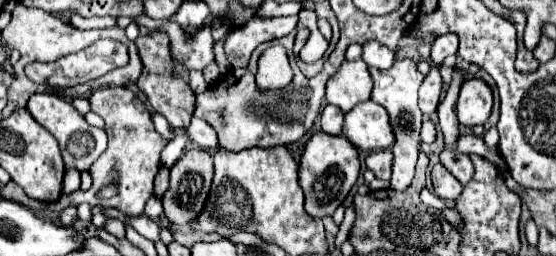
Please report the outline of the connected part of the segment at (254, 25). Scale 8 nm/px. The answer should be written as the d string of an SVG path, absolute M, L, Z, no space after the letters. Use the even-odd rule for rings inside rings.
M253 17L235 27L225 39L225 55L233 67L247 67L253 49L265 41L289 35L297 25L297 17Z

